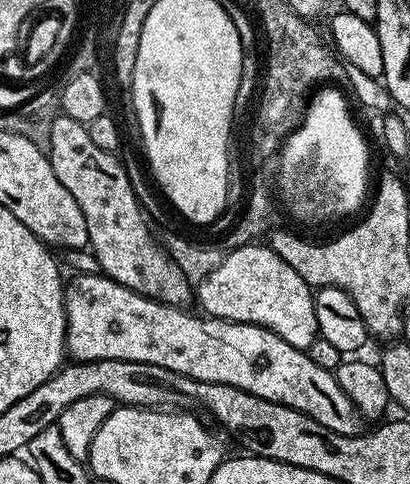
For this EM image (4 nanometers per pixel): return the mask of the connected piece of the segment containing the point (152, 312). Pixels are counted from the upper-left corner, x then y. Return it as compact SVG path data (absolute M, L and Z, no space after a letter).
M95 273L77 278L65 289L67 353L74 360L129 359L153 363L198 381L241 387L249 395L293 407L309 415L309 419L317 419L321 427L337 431L337 435L356 437L364 432L365 418L349 395L341 391L334 372L317 367L304 350L285 343L273 331L198 312L186 313L186 308L166 305Z

